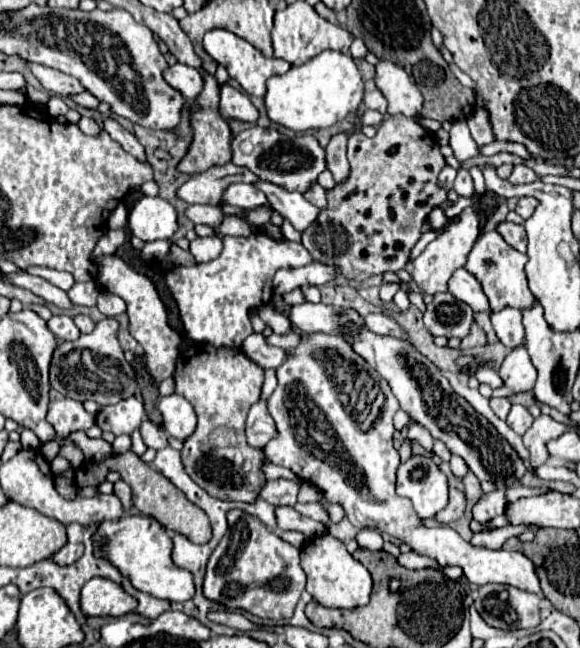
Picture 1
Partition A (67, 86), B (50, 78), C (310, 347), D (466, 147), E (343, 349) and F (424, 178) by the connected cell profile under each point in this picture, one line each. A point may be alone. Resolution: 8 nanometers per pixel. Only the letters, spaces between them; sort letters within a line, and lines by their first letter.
A B
C E
D
F

